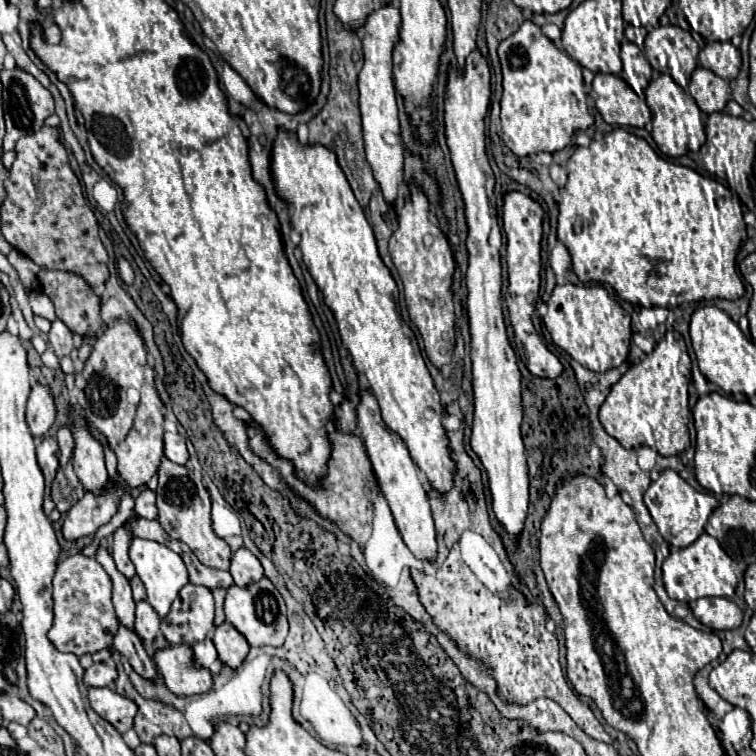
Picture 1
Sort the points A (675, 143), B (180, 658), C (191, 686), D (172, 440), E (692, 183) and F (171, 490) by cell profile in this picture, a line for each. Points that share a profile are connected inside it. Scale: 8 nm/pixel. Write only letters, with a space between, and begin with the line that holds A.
A
B C
D
E
F

